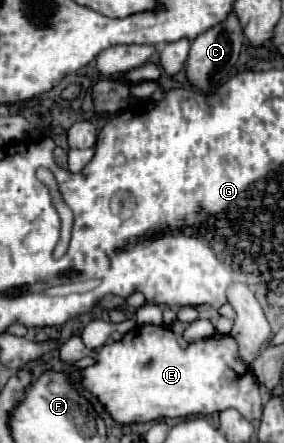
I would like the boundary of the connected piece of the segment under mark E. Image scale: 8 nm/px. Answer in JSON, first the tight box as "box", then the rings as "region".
{"box":[60,324,262,424],"region":[[[144,324],[136,326],[122,340],[104,344],[100,350],[90,350],[84,346],[80,336],[68,338],[60,346],[62,362],[74,362],[82,356],[92,356],[96,362],[90,368],[84,368],[80,378],[82,386],[100,400],[100,404],[108,410],[112,420],[118,424],[134,424],[134,422],[150,422],[158,418],[182,418],[182,416],[206,416],[212,412],[222,412],[226,408],[236,408],[246,420],[260,420],[262,402],[260,402],[260,384],[256,382],[248,364],[238,358],[238,346],[232,336],[210,336],[206,340],[198,340],[192,344],[180,342],[180,336],[164,326]]]}

